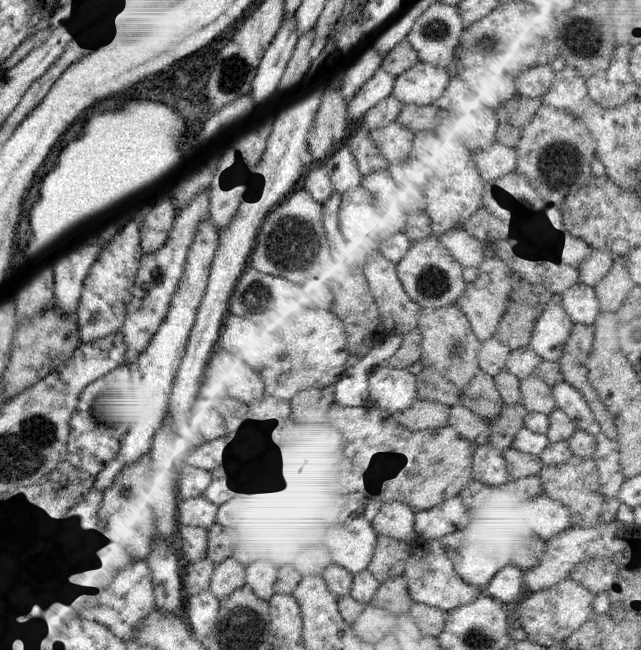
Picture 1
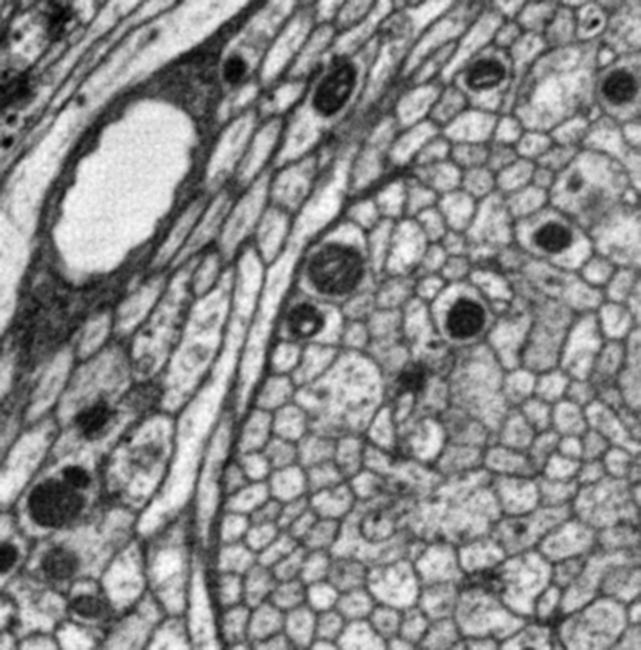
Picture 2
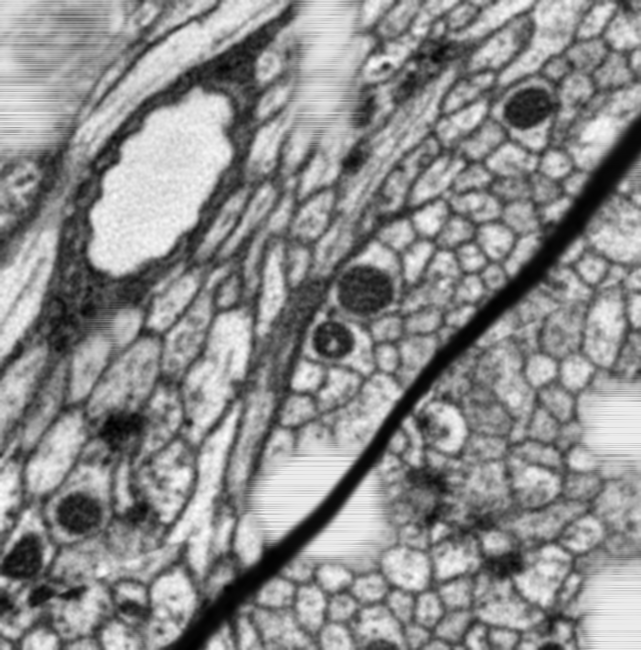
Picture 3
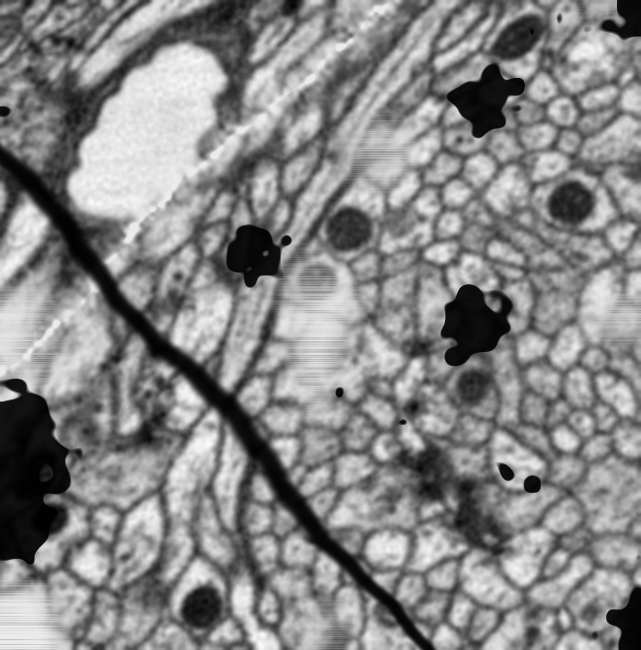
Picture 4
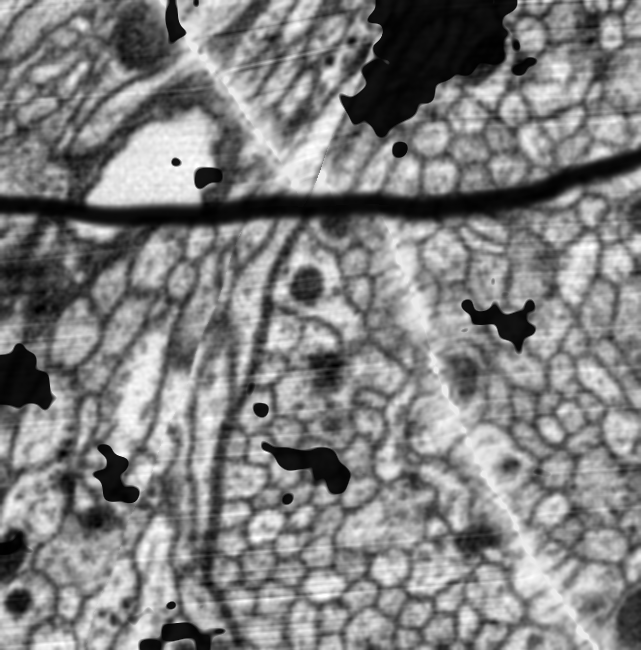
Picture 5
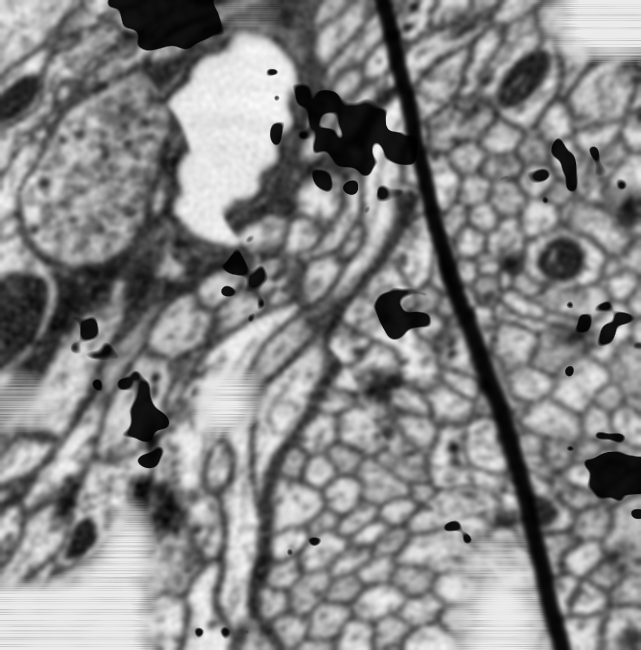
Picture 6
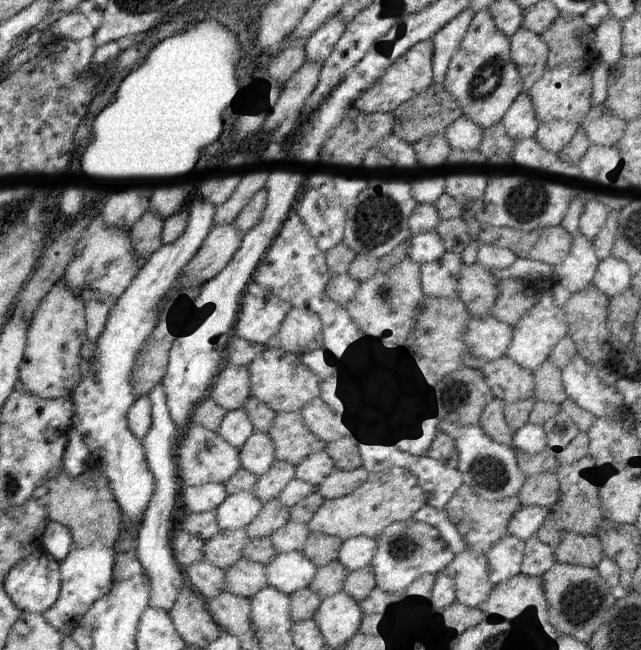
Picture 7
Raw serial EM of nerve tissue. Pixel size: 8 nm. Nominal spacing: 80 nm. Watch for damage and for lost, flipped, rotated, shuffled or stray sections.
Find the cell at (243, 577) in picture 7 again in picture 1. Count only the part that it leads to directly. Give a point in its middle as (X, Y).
(230, 575)

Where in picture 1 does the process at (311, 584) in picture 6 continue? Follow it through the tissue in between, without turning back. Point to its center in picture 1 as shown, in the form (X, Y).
(223, 542)

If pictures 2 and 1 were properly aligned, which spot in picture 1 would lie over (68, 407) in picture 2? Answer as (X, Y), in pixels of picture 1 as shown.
(24, 354)

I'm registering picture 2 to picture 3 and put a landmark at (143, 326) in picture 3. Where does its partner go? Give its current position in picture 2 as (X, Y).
(117, 315)

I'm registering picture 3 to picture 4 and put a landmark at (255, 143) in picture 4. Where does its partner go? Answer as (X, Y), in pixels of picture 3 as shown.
(262, 201)

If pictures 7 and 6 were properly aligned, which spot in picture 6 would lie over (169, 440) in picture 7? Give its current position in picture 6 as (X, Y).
(249, 485)

